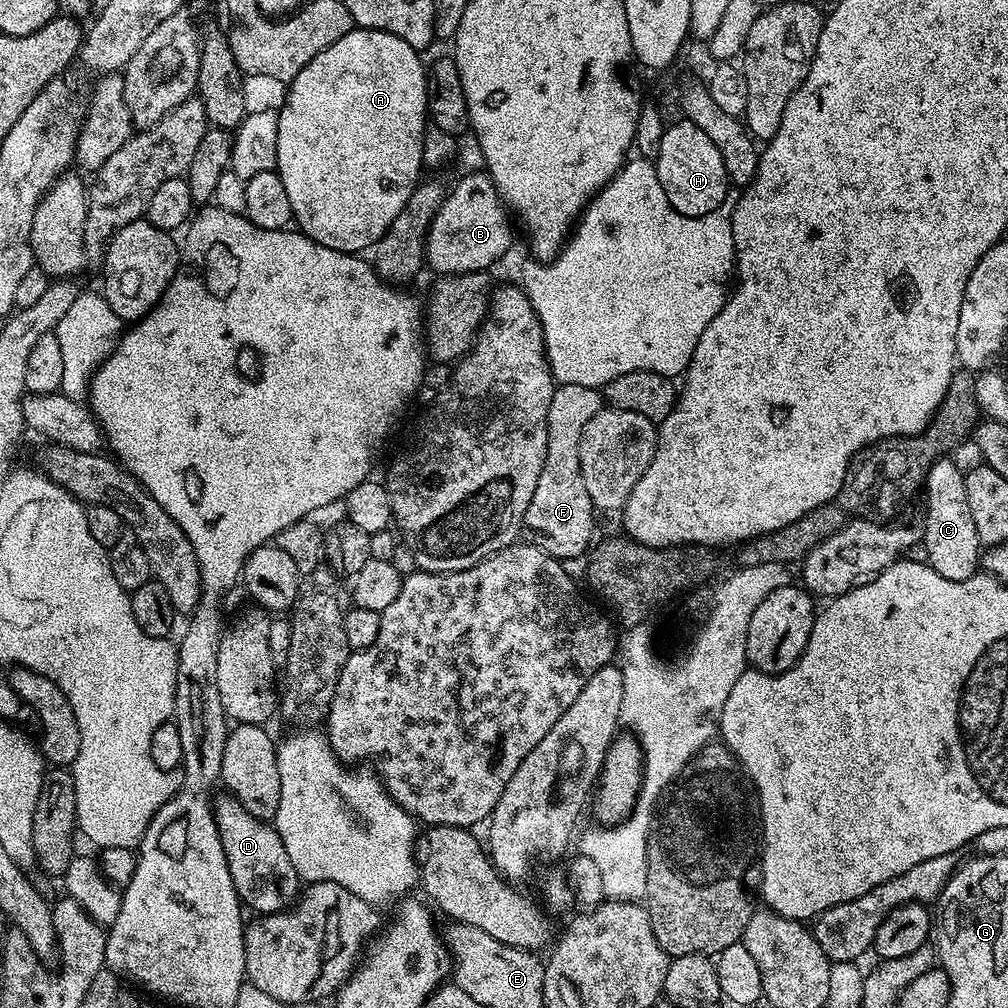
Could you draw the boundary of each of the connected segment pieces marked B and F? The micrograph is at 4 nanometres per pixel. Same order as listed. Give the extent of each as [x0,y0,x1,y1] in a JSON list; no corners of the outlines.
[[424,171,512,276],[524,384,603,562]]

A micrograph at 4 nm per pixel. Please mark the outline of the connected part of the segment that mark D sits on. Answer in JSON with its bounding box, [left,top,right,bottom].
[214,794,302,914]

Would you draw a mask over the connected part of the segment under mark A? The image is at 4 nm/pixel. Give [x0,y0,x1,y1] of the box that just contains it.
[276,28,428,254]

